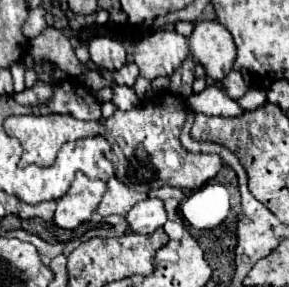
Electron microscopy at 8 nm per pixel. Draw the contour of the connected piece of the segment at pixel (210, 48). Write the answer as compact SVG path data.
M196 21L188 37L188 47L192 57L214 81L222 81L236 59L234 39L218 21Z

